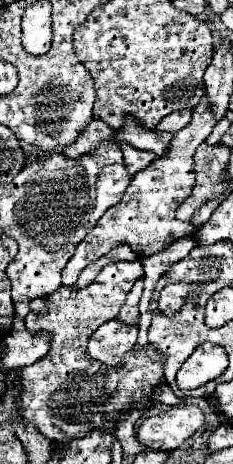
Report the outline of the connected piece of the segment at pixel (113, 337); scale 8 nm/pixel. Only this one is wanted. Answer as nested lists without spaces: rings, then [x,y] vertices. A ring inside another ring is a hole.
[[[116,319],[98,327],[88,341],[88,355],[108,367],[120,367],[124,353],[136,345],[138,325],[124,325]]]

